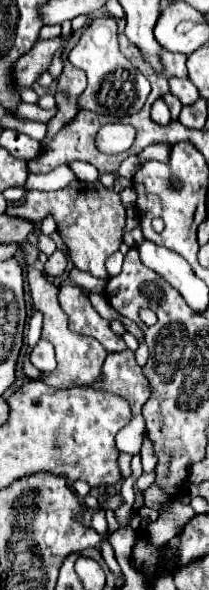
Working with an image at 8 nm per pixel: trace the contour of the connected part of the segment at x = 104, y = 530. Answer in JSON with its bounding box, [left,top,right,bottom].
[91,510,109,536]

